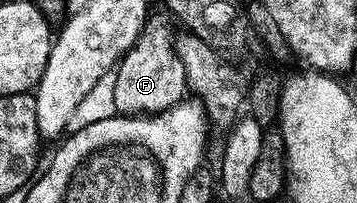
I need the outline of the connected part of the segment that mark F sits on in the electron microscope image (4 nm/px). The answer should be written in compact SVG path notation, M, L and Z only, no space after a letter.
M154 24L144 27L136 42L119 59L114 76L115 108L119 112L169 110L184 97L188 89L185 68L175 55L173 34L170 34L165 27Z

